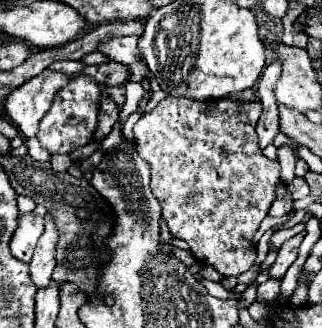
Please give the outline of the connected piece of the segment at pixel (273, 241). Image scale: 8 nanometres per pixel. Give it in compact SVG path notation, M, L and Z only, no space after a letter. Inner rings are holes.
M300 222L293 226L290 229L282 229L277 230L278 232L274 232L270 238L270 249L267 253L265 260L261 263L260 273L270 267L277 258L279 247L291 237L297 235L301 231L305 230L306 223Z

